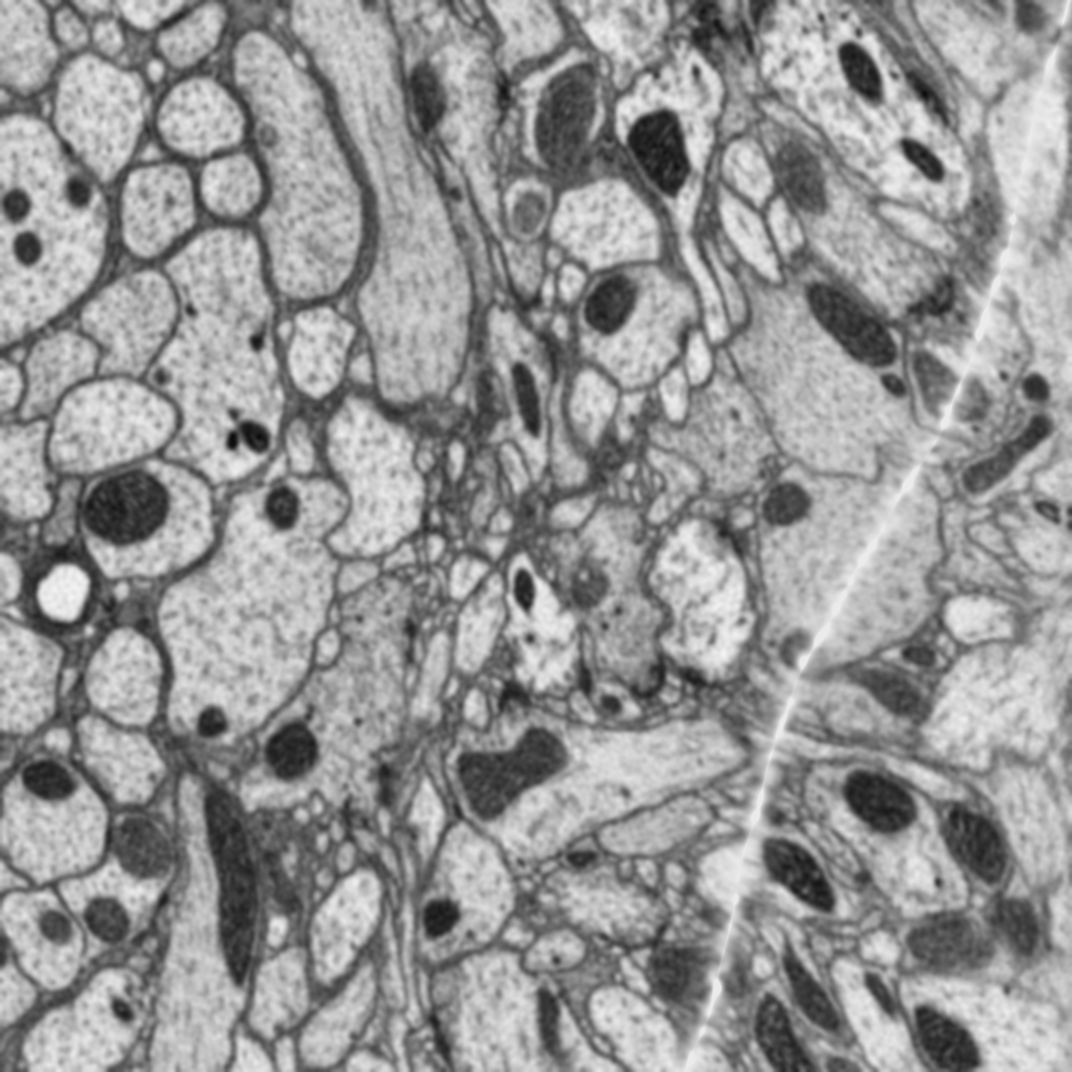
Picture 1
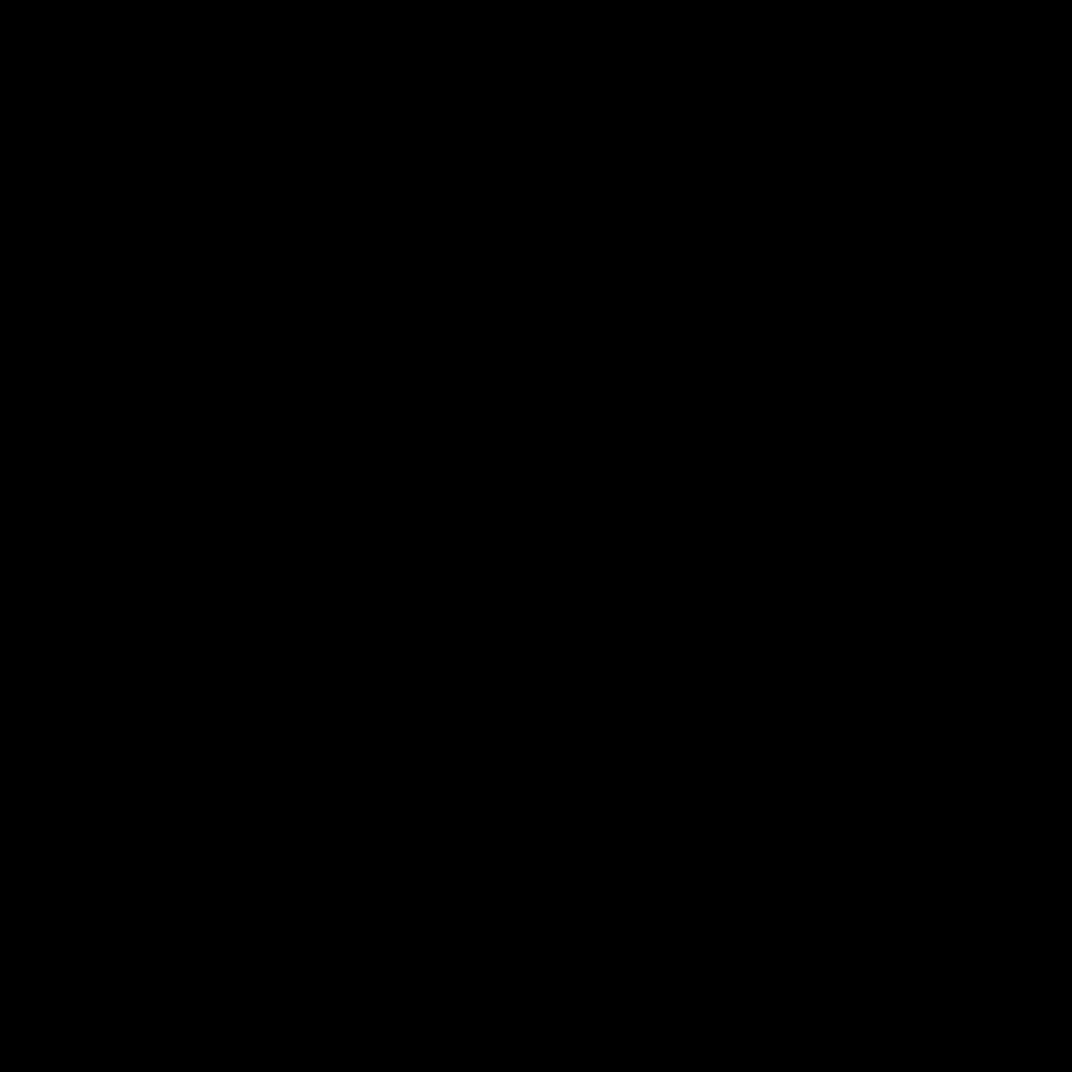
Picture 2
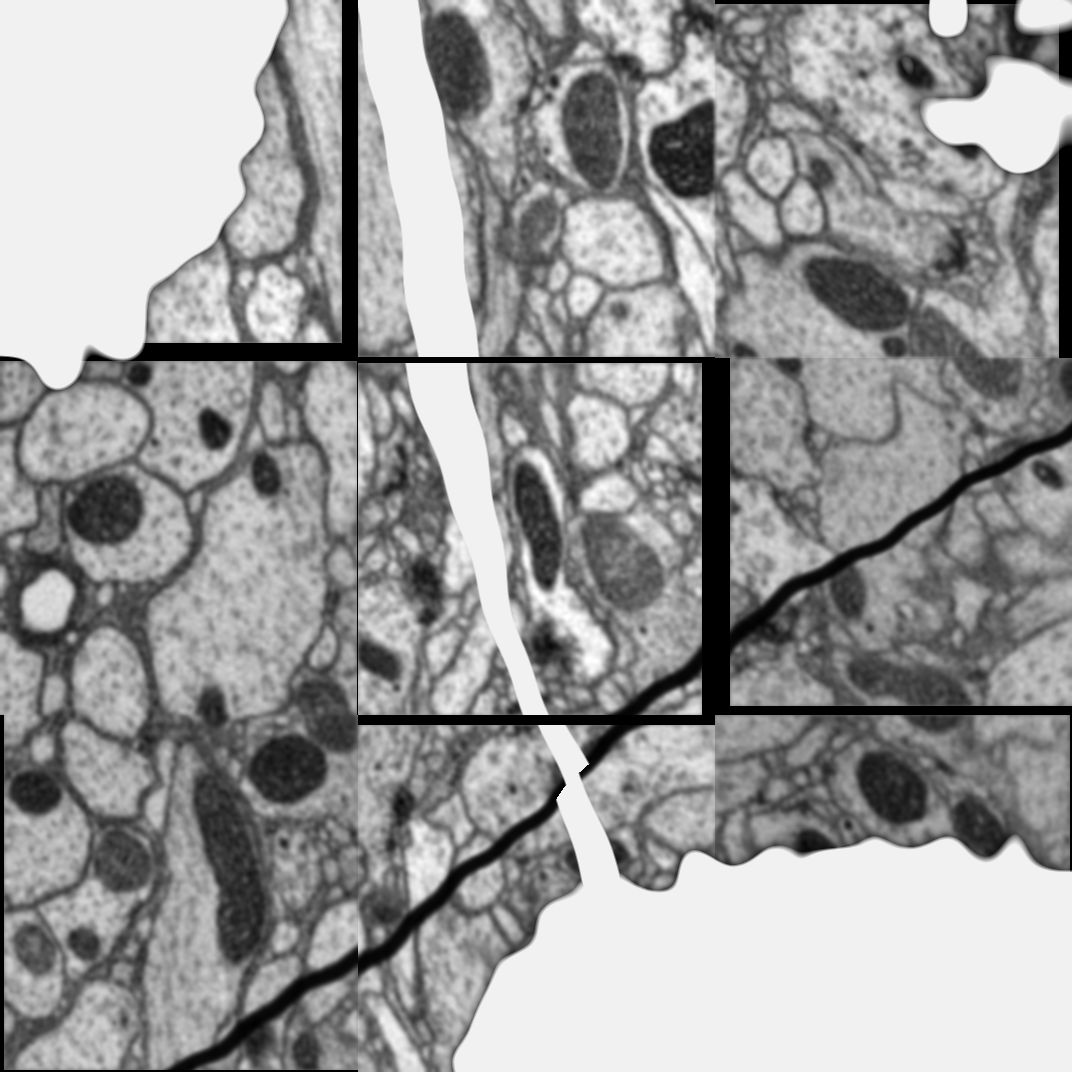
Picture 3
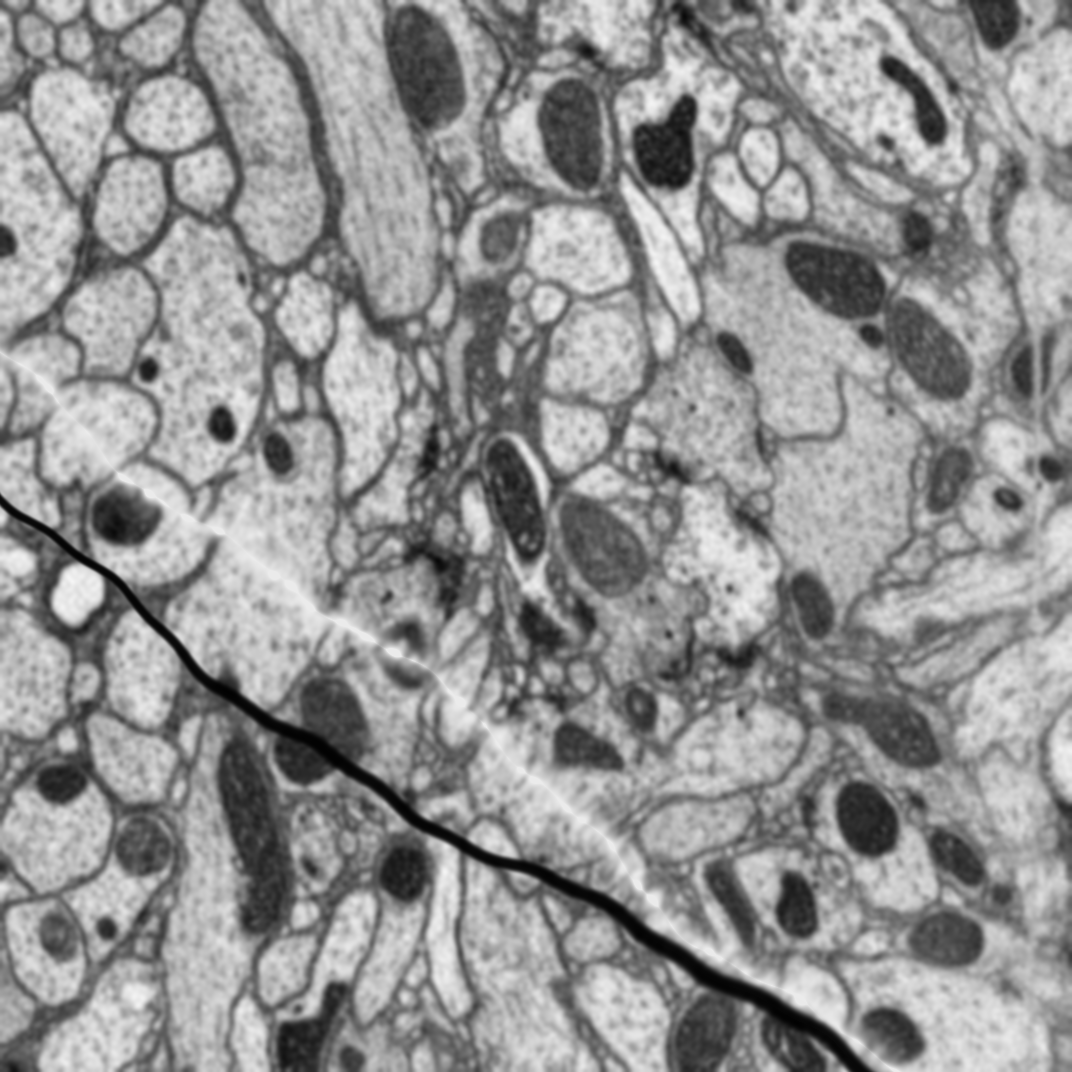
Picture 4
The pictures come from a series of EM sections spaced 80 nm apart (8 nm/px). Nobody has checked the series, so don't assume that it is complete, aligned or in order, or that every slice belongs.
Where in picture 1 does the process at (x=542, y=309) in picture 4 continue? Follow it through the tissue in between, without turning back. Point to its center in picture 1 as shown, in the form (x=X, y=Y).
(x=571, y=280)

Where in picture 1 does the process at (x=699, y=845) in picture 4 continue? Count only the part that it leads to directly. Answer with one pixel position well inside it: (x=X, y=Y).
(x=649, y=834)

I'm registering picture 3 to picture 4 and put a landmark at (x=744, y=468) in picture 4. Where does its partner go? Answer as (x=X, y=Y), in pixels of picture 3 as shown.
(x=794, y=465)

